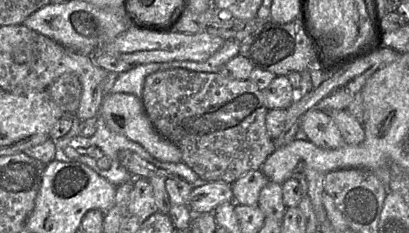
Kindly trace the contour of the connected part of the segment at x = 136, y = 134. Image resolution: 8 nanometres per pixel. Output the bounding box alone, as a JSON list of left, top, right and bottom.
[98,93,182,162]

